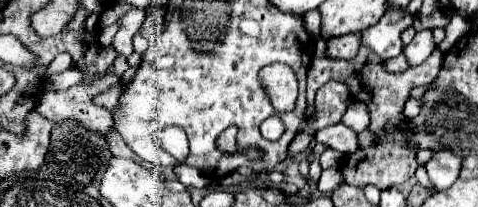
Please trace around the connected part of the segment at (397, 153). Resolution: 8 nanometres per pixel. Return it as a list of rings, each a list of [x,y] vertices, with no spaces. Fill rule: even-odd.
[[[363,43],[359,47],[357,57],[351,59],[351,61],[343,61],[343,59],[313,59],[311,61],[311,65],[307,69],[307,108],[304,113],[305,118],[310,116],[314,109],[317,89],[321,85],[325,85],[327,81],[331,81],[331,79],[345,83],[349,87],[351,97],[355,97],[355,99],[359,99],[359,101],[363,101],[367,105],[367,111],[369,111],[369,117],[371,117],[369,131],[375,135],[375,141],[367,149],[359,147],[355,153],[345,155],[345,159],[341,163],[343,183],[355,185],[355,187],[361,187],[361,189],[367,187],[367,185],[375,185],[379,189],[397,187],[403,181],[407,181],[417,171],[417,167],[421,167],[421,163],[417,161],[417,151],[409,149],[411,125],[407,125],[407,123],[411,123],[411,119],[407,119],[403,115],[403,107],[405,107],[405,101],[409,99],[411,89],[427,85],[427,83],[437,79],[441,65],[443,65],[443,55],[441,55],[439,49],[435,49],[421,65],[411,67],[411,69],[401,71],[401,73],[389,73],[385,69],[385,61],[375,51],[365,47]],[[359,59],[363,61],[361,67],[357,67]],[[353,85],[361,85],[361,91],[355,89]],[[355,155],[357,157],[361,155],[357,165],[355,165]]]

